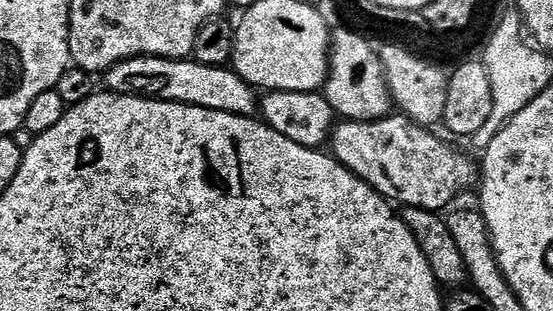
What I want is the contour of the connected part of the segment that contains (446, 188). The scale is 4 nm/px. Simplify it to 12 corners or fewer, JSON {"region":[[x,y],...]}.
{"region":[[396,112],[337,121],[330,153],[407,208],[444,209],[478,166]]}

